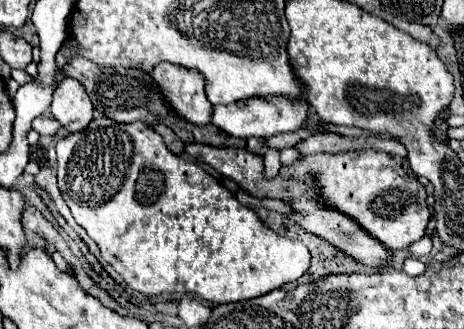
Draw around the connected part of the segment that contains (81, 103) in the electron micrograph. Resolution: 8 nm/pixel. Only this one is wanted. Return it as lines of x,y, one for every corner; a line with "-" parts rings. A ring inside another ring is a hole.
64,78
52,98
52,116
68,130
80,132
92,120
92,102
78,80

